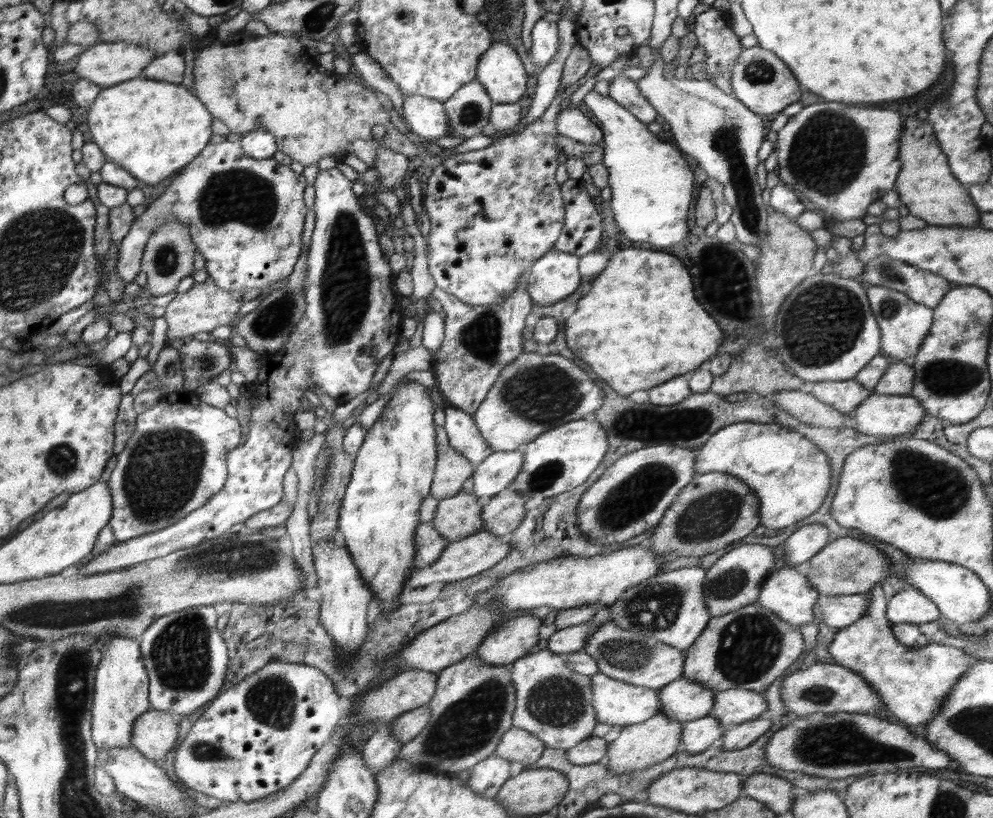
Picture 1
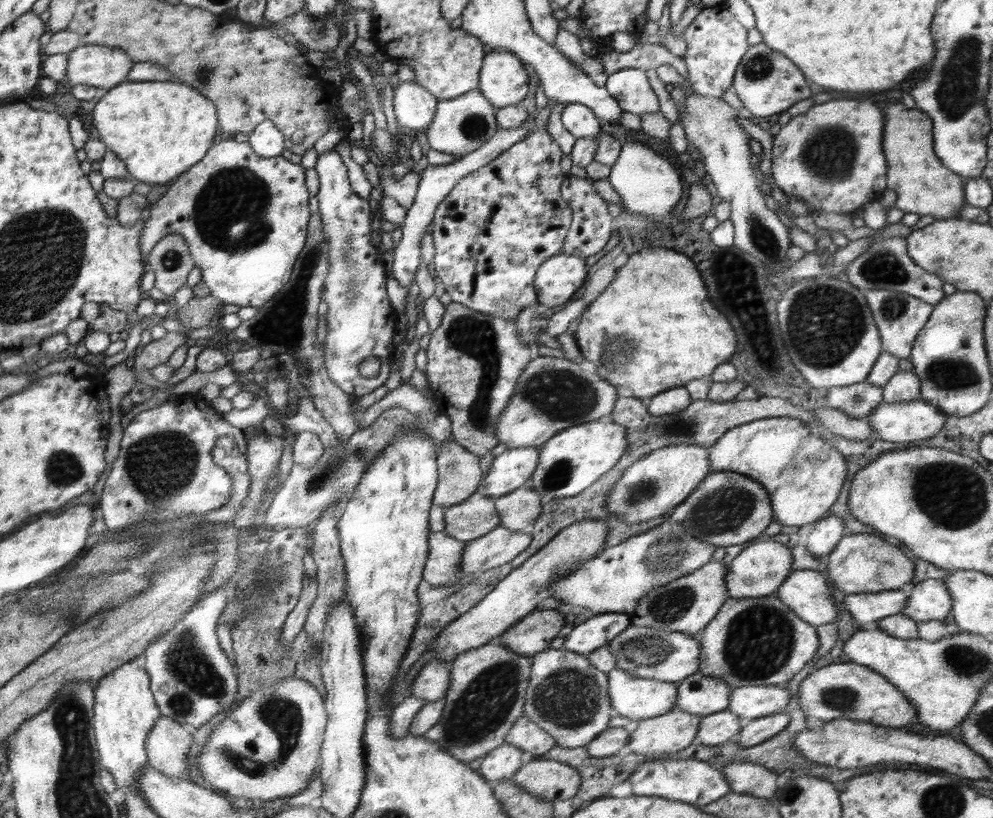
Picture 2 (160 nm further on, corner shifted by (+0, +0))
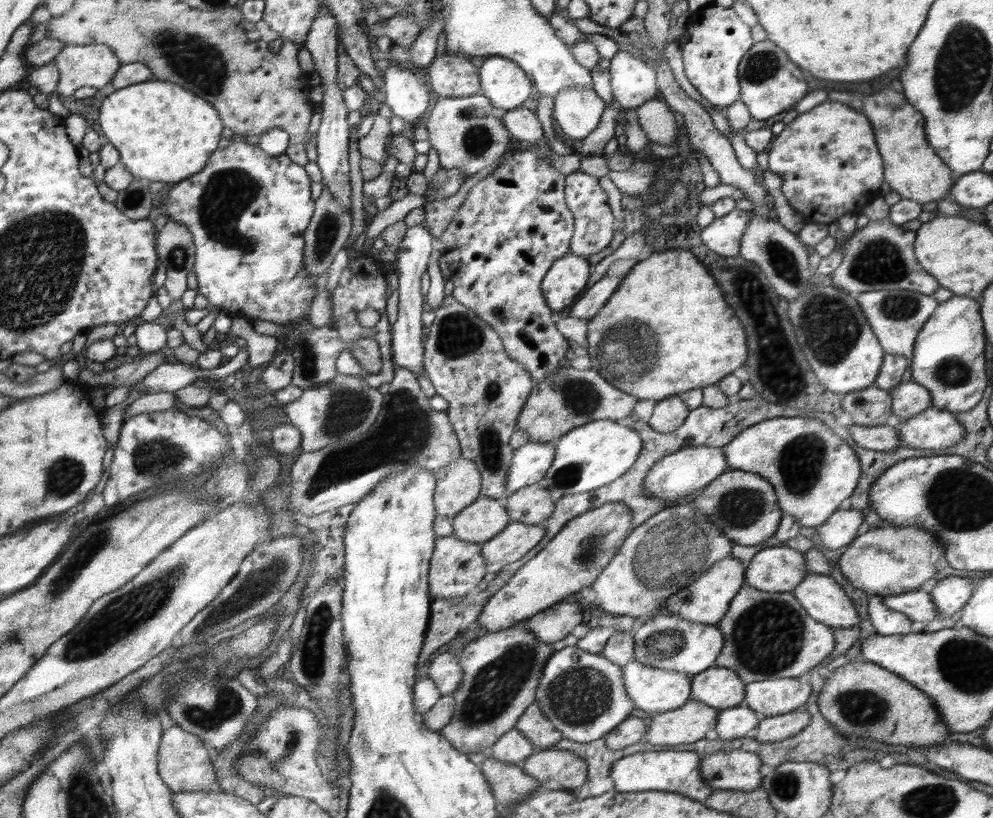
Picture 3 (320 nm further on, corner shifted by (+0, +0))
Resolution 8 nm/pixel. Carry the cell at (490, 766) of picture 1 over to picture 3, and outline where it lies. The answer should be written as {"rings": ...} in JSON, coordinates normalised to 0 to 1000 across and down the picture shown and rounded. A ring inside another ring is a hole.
{"rings":[[[518,888],[514,895],[506,899],[496,910],[495,925],[497,929],[520,936],[526,935],[539,918],[541,914],[534,907],[534,903]]]}

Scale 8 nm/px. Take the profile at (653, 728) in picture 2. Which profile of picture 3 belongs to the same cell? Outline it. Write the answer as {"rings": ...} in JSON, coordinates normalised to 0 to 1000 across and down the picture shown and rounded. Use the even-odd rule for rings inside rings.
{"rings":[[[696,855],[681,868],[657,874],[649,905],[673,912],[701,908],[722,888],[724,873],[724,867]]]}

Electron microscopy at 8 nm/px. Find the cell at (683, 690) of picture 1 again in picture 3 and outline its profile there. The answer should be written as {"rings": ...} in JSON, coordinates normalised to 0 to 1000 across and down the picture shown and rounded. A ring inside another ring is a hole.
{"rings":[[[717,814],[697,825],[697,856],[708,858],[724,868],[749,859],[752,839],[750,833],[731,815]]]}

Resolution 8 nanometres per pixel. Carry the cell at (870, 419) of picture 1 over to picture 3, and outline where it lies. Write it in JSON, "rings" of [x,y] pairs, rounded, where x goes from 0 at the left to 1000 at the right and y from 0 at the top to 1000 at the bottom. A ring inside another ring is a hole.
{"rings":[[[936,498],[912,515],[898,516],[904,524],[908,540],[920,548],[952,550],[965,543],[972,532],[963,506],[942,498]]]}

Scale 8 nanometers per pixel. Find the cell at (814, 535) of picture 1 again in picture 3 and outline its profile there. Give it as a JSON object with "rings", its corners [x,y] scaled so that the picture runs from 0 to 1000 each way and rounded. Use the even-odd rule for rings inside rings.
{"rings":[[[844,621],[830,641],[823,643],[823,653],[832,670],[836,672],[849,670],[863,656],[862,650],[871,634],[869,625]]]}

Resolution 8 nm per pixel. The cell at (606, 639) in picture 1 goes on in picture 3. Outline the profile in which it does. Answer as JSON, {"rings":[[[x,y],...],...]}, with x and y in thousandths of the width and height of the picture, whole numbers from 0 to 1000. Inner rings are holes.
{"rings":[[[665,749],[649,763],[642,763],[637,774],[637,807],[674,820],[702,825],[722,809],[730,787],[730,779],[720,763],[695,760],[677,749]]]}

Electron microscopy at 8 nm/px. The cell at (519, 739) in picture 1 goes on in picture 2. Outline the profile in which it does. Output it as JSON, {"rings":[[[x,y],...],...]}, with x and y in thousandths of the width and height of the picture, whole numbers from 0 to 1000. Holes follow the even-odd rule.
{"rings":[[[529,873],[517,885],[516,892],[509,900],[509,907],[524,914],[530,927],[551,923],[560,912],[558,901]]]}

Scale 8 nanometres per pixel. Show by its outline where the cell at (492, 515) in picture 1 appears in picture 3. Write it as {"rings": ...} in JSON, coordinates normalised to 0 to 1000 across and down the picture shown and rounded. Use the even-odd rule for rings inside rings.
{"rings":[[[541,590],[512,605],[511,612],[508,620],[513,625],[516,637],[528,641],[544,642],[560,623],[556,603]]]}

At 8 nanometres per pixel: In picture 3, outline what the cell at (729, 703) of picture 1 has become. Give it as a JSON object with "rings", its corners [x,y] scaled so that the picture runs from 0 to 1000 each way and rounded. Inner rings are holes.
{"rings":[[[782,829],[756,834],[747,862],[760,868],[764,877],[802,869],[819,848],[817,836],[804,829]]]}

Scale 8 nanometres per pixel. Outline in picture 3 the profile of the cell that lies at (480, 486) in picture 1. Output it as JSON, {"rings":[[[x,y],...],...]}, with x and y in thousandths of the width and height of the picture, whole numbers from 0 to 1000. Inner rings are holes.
{"rings":[[[532,539],[517,553],[510,603],[541,590],[552,577],[559,556],[559,540]]]}

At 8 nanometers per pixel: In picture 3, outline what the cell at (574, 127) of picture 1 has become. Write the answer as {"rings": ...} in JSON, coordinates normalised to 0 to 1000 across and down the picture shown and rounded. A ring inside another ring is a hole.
{"rings":[[[570,106],[557,122],[557,141],[574,170],[589,170],[605,149],[610,127],[598,109]]]}

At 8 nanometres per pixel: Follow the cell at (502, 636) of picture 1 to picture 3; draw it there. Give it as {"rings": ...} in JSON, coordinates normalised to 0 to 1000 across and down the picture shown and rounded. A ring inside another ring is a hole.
{"rings":[[[567,733],[531,757],[531,769],[546,785],[557,786],[572,778],[580,765],[586,763],[589,746],[582,736]]]}

